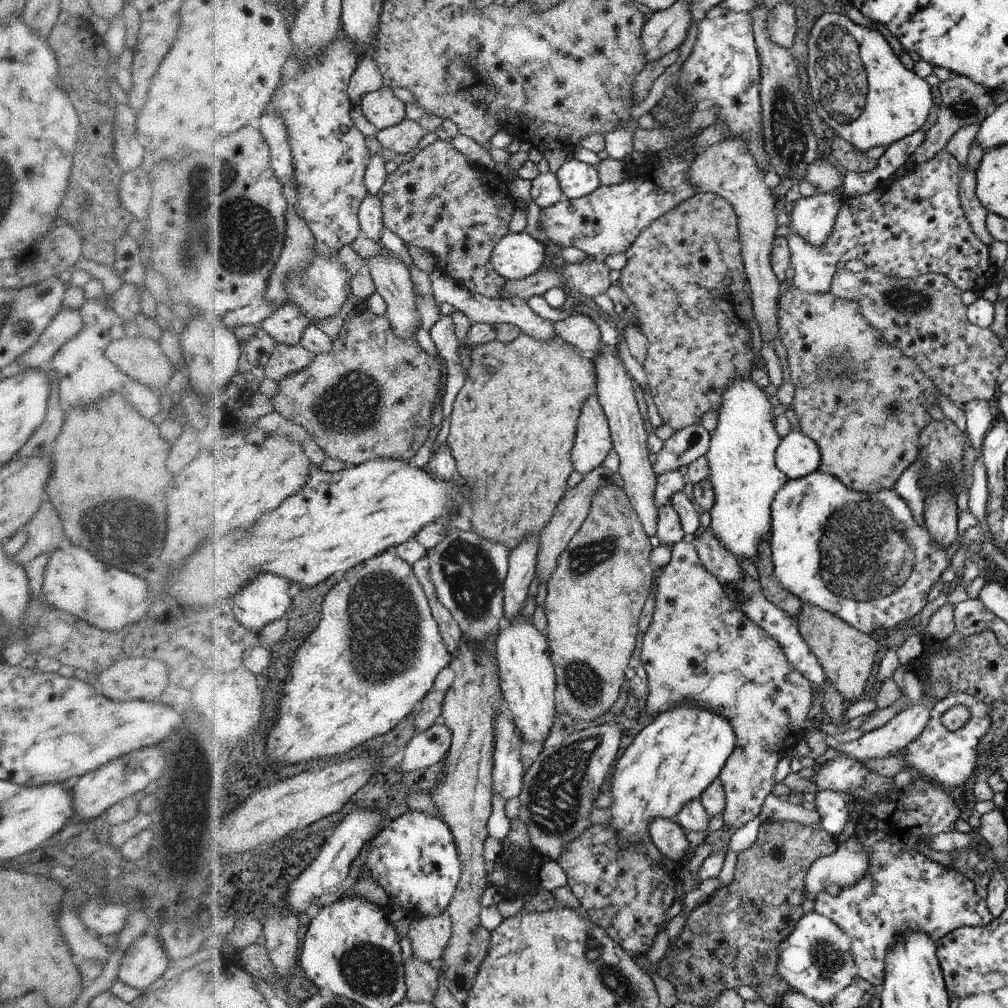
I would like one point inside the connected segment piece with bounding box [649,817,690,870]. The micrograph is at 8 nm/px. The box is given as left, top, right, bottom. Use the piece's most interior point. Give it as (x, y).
(670, 839)

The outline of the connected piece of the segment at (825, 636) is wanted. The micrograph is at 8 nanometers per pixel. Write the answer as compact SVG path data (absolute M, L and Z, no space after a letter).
M810 603L803 604L798 619L801 635L821 661L827 680L838 689L844 701L850 704L854 702L854 698L858 700L865 696L864 688L872 674L872 666L876 662L876 652L879 652L881 642L872 635L857 631L839 616Z

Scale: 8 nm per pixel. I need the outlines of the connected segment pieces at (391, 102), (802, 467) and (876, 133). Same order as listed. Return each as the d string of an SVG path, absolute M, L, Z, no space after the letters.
M384 85L380 90L370 92L363 100L361 110L366 116L367 120L376 126L379 131L397 126L407 120L406 116L406 102L402 102L396 92L391 87Z
M791 430L777 448L776 463L789 479L801 479L819 470L821 449L801 430Z
M842 12L823 13L811 28L807 41L809 90L817 108L817 114L832 128L836 135L854 144L856 149L868 152L876 146L888 146L905 136L920 130L930 108L932 92L926 79L908 70L892 52L890 44L878 30L858 26Z

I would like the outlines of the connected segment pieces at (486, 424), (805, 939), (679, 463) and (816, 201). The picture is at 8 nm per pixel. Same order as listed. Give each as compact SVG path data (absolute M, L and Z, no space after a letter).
M521 333L516 340L512 342L494 341L474 346L470 352L470 368L468 368L467 379L464 387L458 392L458 399L455 403L455 410L452 416L451 435L448 444L458 460L459 480L464 483L462 478L476 478L476 480L466 480L466 488L470 490L470 508L472 512L469 515L472 528L471 531L480 534L482 538L494 540L494 542L504 542L508 546L508 550L512 551L526 539L530 534L540 535L540 532L549 524L556 514L557 505L565 497L568 491L568 478L572 472L575 472L572 460L572 451L576 446L577 426L580 422L581 412L589 400L597 390L597 366L591 355L584 354L572 346L567 344L560 338L552 338L552 340L537 340L536 337Z
M815 910L805 913L793 934L780 944L777 972L792 990L823 1006L860 976L860 969L853 957L852 938L829 917Z
M699 424L676 430L657 455L653 456L653 468L658 477L662 472L689 466L706 455L710 443L710 433Z
M817 193L795 200L794 208L788 213L792 230L819 248L832 233L843 198L830 193Z

